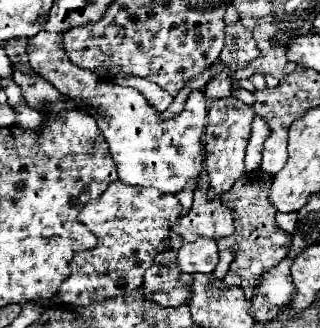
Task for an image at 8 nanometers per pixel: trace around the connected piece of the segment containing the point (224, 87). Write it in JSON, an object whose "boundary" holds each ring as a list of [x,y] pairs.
{"boundary":[[[220,72],[214,80],[210,80],[208,86],[206,86],[206,90],[204,90],[204,94],[206,94],[206,98],[212,98],[212,100],[230,96],[232,94],[232,82],[230,82],[228,74]]]}

